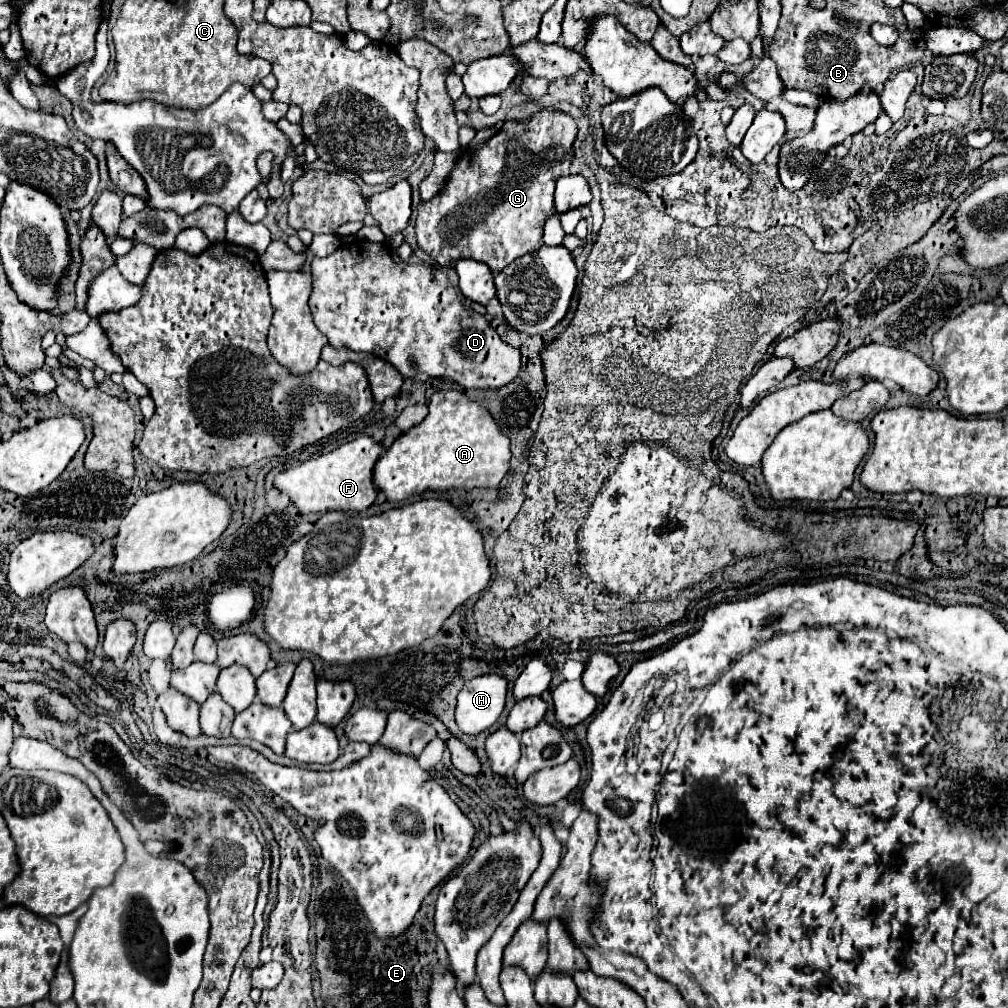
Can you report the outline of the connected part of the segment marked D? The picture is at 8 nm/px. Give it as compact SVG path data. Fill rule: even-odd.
M355 240L351 246L341 246L325 258L313 258L313 294L309 308L315 326L329 338L333 346L347 346L355 352L371 352L391 362L405 378L427 374L453 380L463 388L503 388L521 372L521 350L505 344L489 322L467 306L467 298L459 292L457 276L451 266L423 266L409 262L393 262L387 244Z

